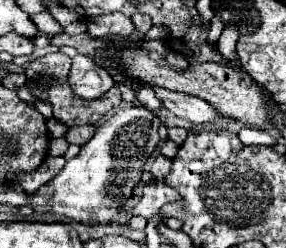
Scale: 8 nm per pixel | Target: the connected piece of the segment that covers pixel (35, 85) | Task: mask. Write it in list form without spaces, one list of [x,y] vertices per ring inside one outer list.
[[[52,52],[52,54],[40,56],[40,58],[32,60],[30,66],[26,68],[26,84],[30,86],[30,92],[40,100],[50,102],[54,108],[54,118],[60,120],[62,124],[66,124],[68,128],[84,126],[84,124],[98,124],[120,106],[122,98],[120,98],[120,92],[116,86],[112,90],[108,90],[104,96],[100,96],[96,100],[88,100],[88,104],[84,100],[76,98],[76,94],[68,86],[68,72],[70,72],[70,58],[64,56],[62,52]]]

